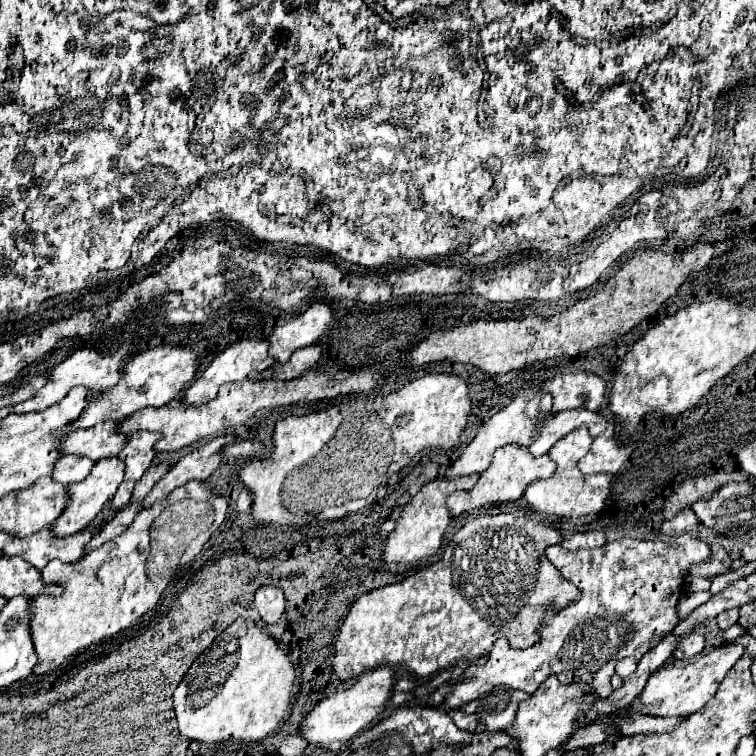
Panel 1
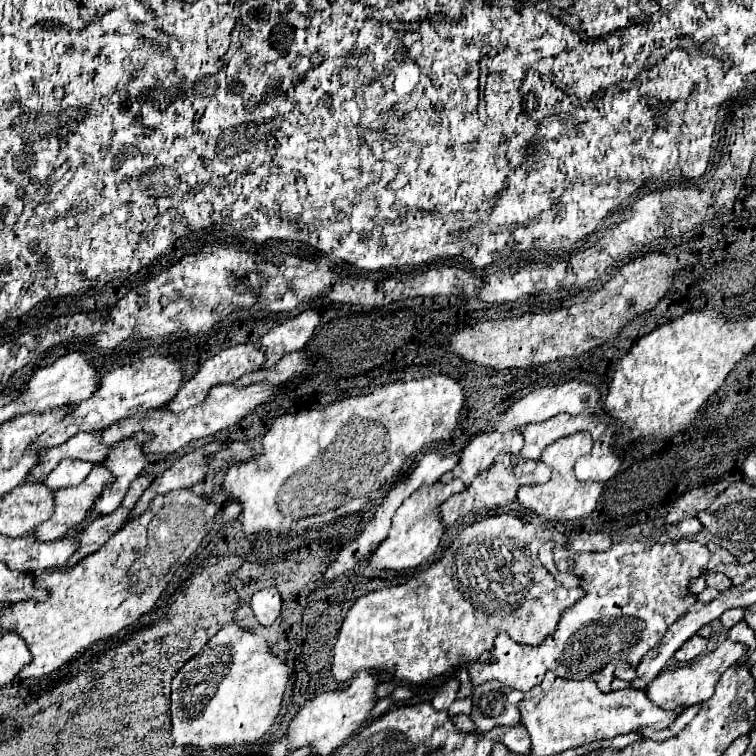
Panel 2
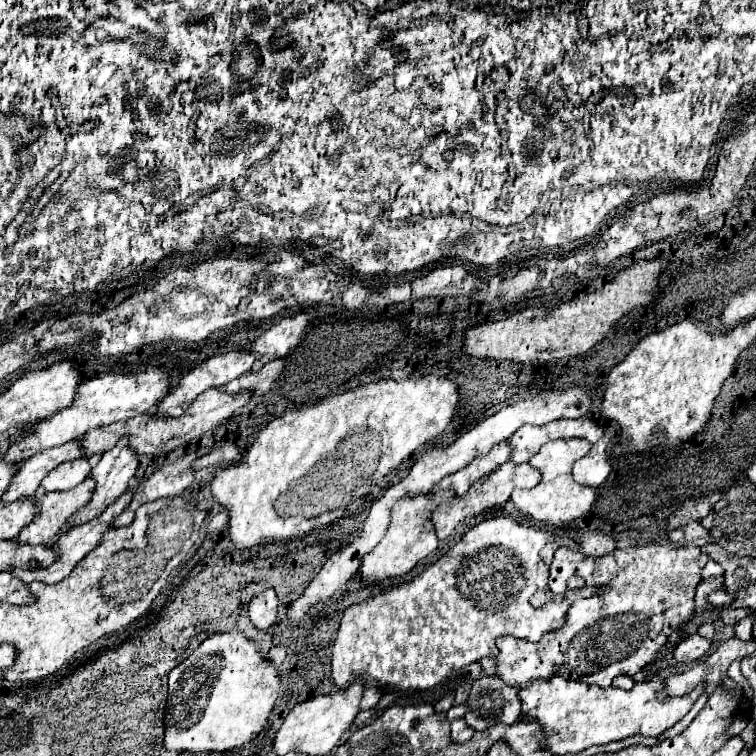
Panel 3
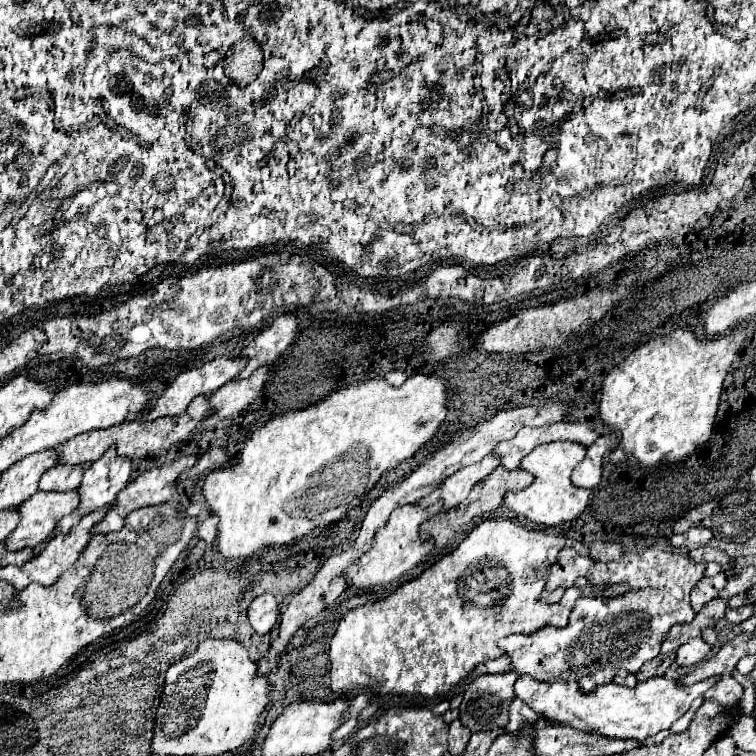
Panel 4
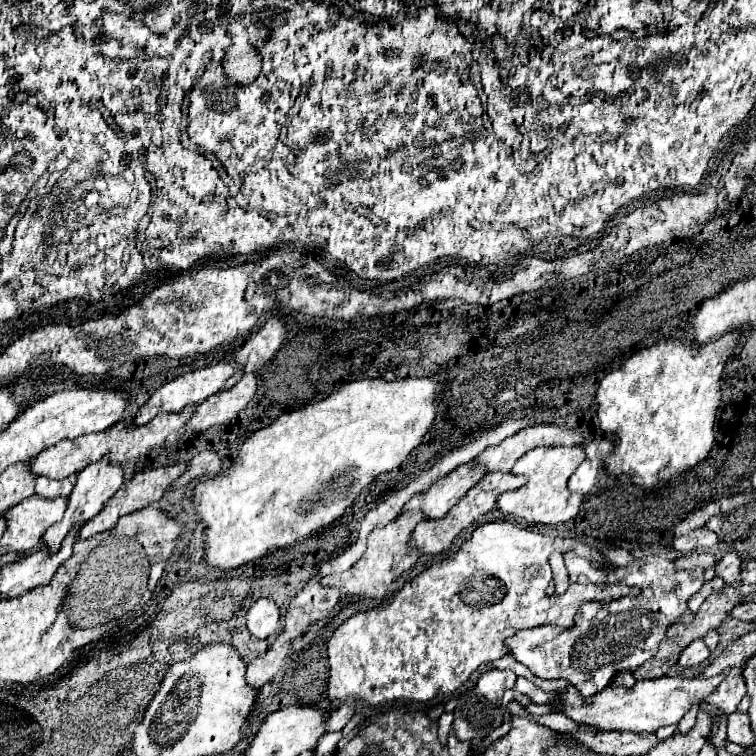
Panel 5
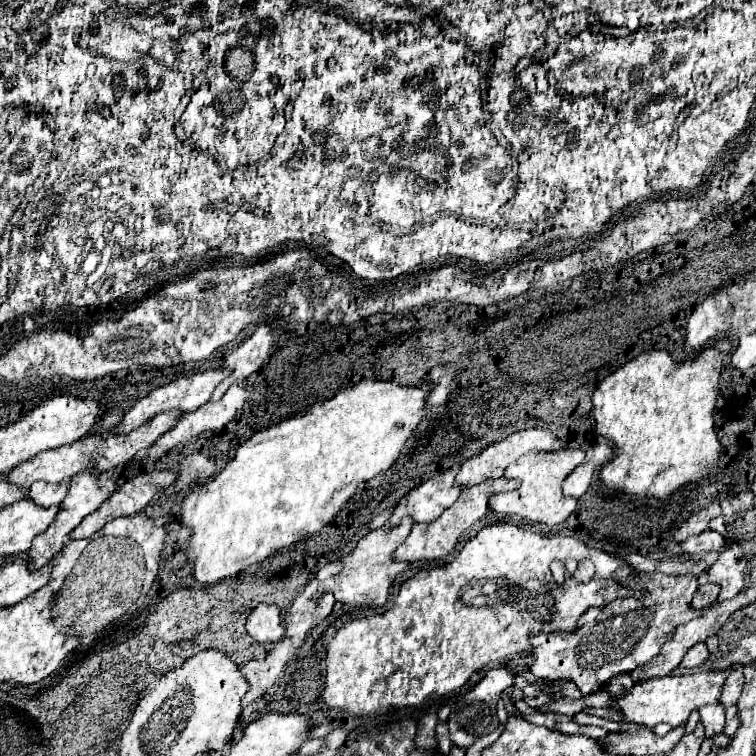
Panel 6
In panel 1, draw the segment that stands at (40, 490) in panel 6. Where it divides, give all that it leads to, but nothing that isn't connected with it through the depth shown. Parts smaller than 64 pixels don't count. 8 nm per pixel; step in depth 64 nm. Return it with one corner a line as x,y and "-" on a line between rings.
66,454
62,456
58,462
56,462
56,468
54,468
54,474
52,478
64,486
72,484
72,482
80,482
84,480
90,470
92,470
94,462
88,460
86,456
78,456
78,454

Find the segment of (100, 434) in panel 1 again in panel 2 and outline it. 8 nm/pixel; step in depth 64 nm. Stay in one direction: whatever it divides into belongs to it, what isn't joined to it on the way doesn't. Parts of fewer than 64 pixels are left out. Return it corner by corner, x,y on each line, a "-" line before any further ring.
100,430
96,432
80,432
72,438
68,438
64,444
54,446
44,450
44,464
40,468
36,468
36,472
32,472
32,476
28,478
28,482
36,482
42,480
42,476
46,478
48,472
52,472
56,468
56,464
64,458
78,458
78,460
88,460
92,464
104,462
110,452
112,446
102,444
102,436

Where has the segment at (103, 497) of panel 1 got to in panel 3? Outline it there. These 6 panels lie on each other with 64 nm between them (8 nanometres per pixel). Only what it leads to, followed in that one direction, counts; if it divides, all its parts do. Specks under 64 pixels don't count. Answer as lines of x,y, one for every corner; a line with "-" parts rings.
86,478
68,492
40,492
36,496
36,504
40,504
40,516
36,516
36,520
28,524
24,532
20,532
20,544
46,544
54,540
64,524
90,502
94,488
96,482

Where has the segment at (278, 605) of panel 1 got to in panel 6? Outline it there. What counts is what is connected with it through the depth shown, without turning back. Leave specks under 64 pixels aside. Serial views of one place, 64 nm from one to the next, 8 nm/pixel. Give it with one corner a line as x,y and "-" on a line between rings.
258,604
246,620
246,630
248,634
260,642
260,644
270,644
274,640
282,638
282,620
280,620
280,610
270,604

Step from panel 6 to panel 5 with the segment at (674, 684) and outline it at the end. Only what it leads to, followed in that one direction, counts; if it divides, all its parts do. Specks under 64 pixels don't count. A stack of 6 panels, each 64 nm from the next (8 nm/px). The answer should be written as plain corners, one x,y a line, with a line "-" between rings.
724,674
712,676
712,678
680,678
680,676
662,676
656,680
638,680
632,688
624,686
608,686
594,696
580,696
580,692
570,684
564,692
544,692
536,688
530,680
518,678
516,680
516,690
532,700
532,704
560,704
562,714
566,714
570,720
582,726
590,726
602,732
634,732
634,734
644,734
644,732
656,732
662,726
668,724
678,724
682,716
690,710
694,702
702,702
710,692
718,688
718,684
724,680

